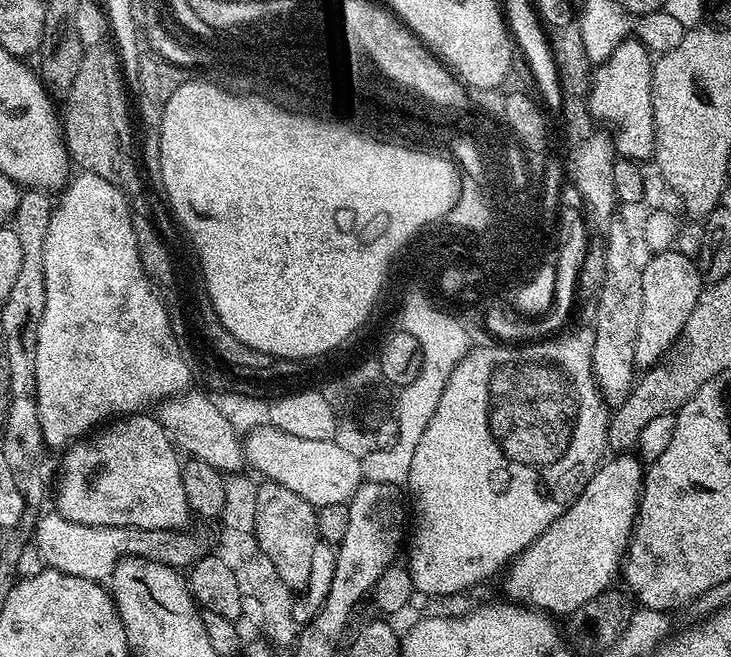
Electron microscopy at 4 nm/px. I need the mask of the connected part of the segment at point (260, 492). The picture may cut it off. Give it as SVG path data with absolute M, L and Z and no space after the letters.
M264 482L256 490L256 522L254 531L256 541L278 570L278 578L287 588L299 590L312 580L312 567L316 564L316 514L317 509L302 494L286 490L286 486Z

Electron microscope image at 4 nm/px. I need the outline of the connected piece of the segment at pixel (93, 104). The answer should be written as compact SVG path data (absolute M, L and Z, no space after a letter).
M92 46L87 49L82 58L82 64L78 69L78 74L74 77L74 86L70 86L68 95L62 104L62 127L64 129L64 144L68 147L68 154L73 165L77 164L77 169L80 172L89 172L90 174L98 174L98 178L106 178L106 182L110 182L116 188L119 188L121 192L128 194L131 193L131 188L136 188L142 184L142 172L138 167L137 157L132 157L132 124L128 121L128 96L124 93L124 86L126 87L125 81L122 79L122 64L118 59L117 53L108 46Z

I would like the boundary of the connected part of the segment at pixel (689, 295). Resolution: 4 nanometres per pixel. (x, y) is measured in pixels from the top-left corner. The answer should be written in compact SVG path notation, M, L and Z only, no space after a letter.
M677 250L659 252L650 258L646 270L642 270L642 318L638 318L638 338L634 342L637 369L647 370L668 355L672 344L682 335L701 289L700 270L695 259Z

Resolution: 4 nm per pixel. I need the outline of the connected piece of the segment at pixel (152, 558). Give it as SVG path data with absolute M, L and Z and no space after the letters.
M51 514L36 528L35 551L49 568L62 574L78 578L108 582L112 579L112 569L130 556L141 556L150 562L165 564L177 570L191 569L192 565L205 555L204 540L189 530L178 528L99 528L70 522L65 516Z

